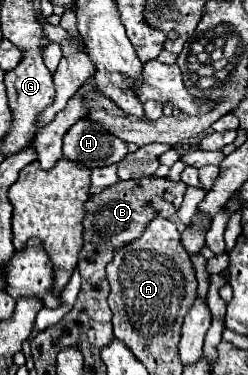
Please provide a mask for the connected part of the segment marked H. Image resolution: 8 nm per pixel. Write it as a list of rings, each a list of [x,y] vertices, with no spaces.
[[[80,119],[66,131],[64,159],[78,163],[88,169],[98,169],[106,165],[114,165],[126,157],[126,143],[112,133],[108,133],[100,123],[92,123],[90,119]]]

